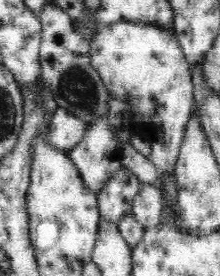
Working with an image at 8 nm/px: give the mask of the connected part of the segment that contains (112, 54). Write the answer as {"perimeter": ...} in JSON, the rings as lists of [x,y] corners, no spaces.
{"perimeter":[[[126,21],[103,24],[99,34],[91,42],[89,54],[92,67],[110,97],[120,99],[129,106],[131,127],[140,124],[154,126],[150,160],[158,174],[156,185],[161,189],[162,199],[166,198],[166,189],[159,182],[164,177],[174,176],[188,120],[196,108],[192,72],[188,61],[184,59],[176,32]]]}

